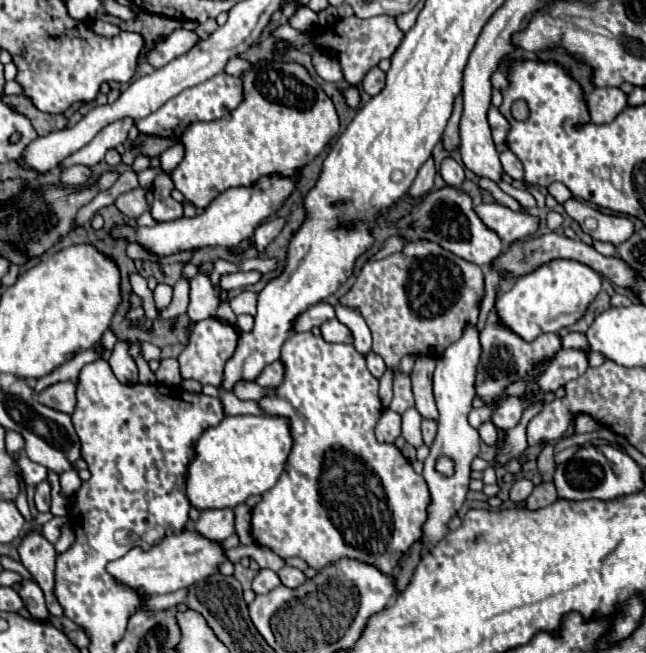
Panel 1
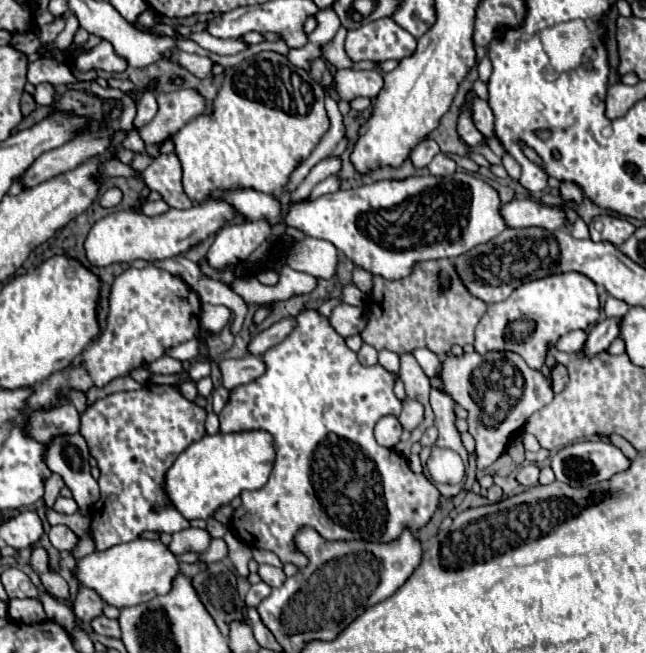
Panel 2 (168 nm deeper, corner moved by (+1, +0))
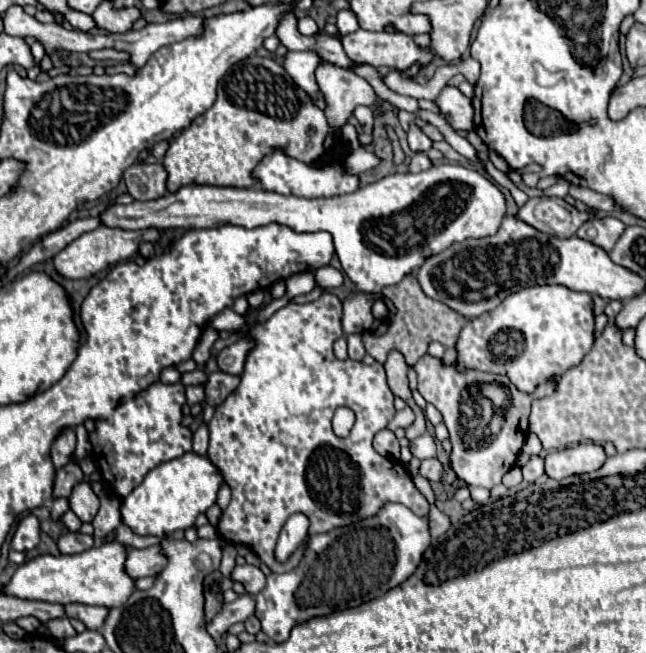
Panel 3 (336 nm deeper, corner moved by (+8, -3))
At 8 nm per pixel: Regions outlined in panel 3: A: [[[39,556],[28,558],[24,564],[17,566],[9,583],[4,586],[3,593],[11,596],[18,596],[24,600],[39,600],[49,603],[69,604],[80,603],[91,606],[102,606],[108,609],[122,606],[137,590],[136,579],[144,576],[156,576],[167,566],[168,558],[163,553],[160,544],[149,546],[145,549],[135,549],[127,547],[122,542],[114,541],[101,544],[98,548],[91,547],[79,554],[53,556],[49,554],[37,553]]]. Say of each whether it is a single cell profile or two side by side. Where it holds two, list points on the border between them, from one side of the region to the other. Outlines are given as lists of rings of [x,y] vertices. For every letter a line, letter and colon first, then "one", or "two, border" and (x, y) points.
A: two, border (129, 548), (124, 565), (126, 571), (135, 579)

